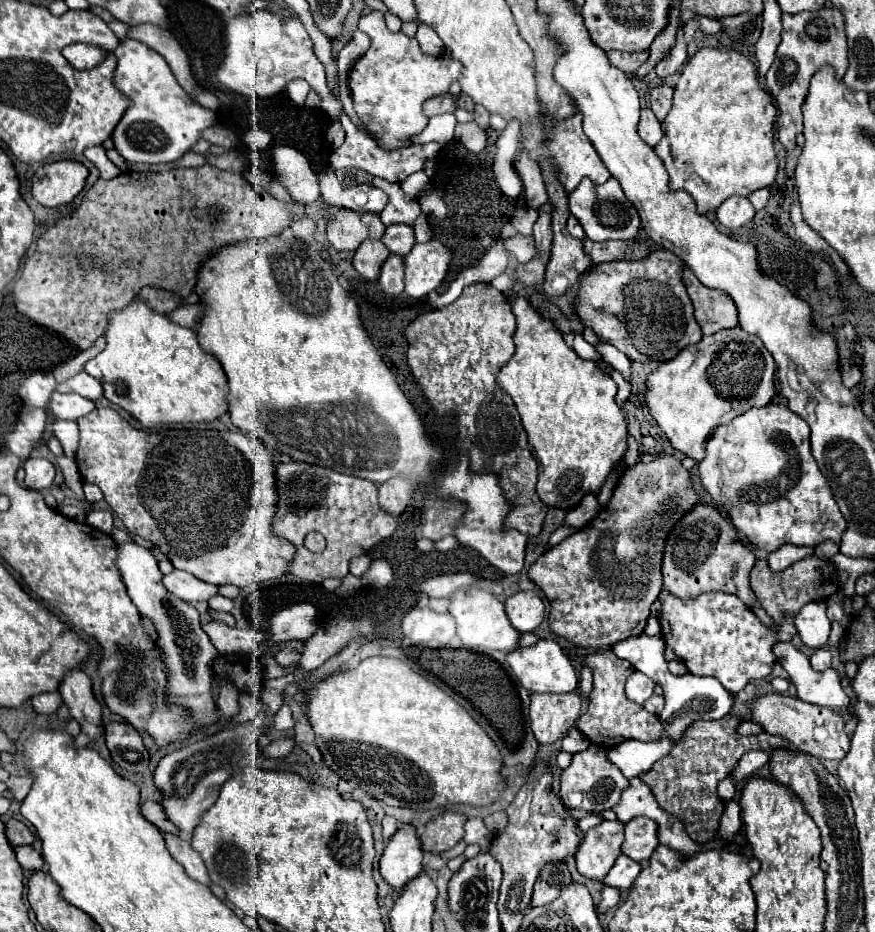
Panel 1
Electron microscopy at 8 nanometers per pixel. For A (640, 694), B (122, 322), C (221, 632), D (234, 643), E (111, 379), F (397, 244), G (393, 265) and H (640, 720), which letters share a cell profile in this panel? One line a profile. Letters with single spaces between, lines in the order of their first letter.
A
B E
C D
F
G
H

